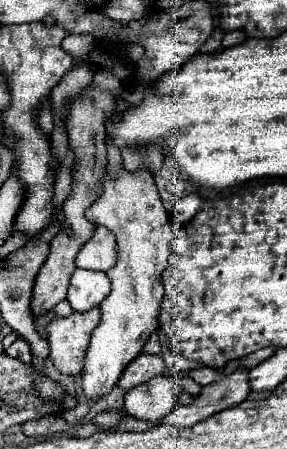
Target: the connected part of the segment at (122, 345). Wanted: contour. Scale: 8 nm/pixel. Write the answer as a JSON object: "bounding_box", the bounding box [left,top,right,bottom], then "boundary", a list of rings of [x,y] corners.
{"bounding_box":[81,170,175,400],"boundary":[[[123,170],[117,180],[105,176],[103,196],[87,208],[85,216],[115,234],[119,252],[117,264],[107,270],[113,288],[101,302],[101,322],[93,330],[81,378],[85,398],[99,400],[117,386],[117,378],[121,378],[125,366],[141,354],[147,338],[157,328],[163,300],[161,274],[169,260],[169,242],[175,238],[175,226],[167,216],[153,176],[147,170],[137,174]]]}

